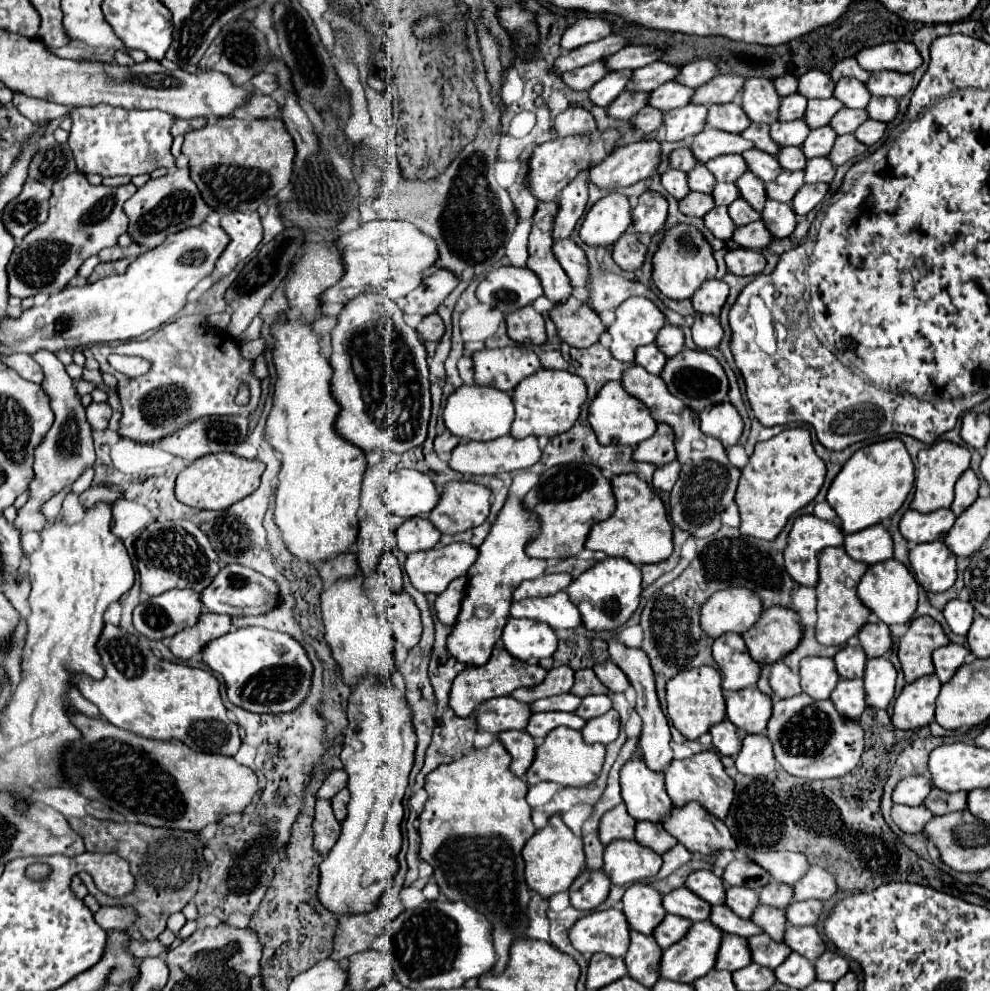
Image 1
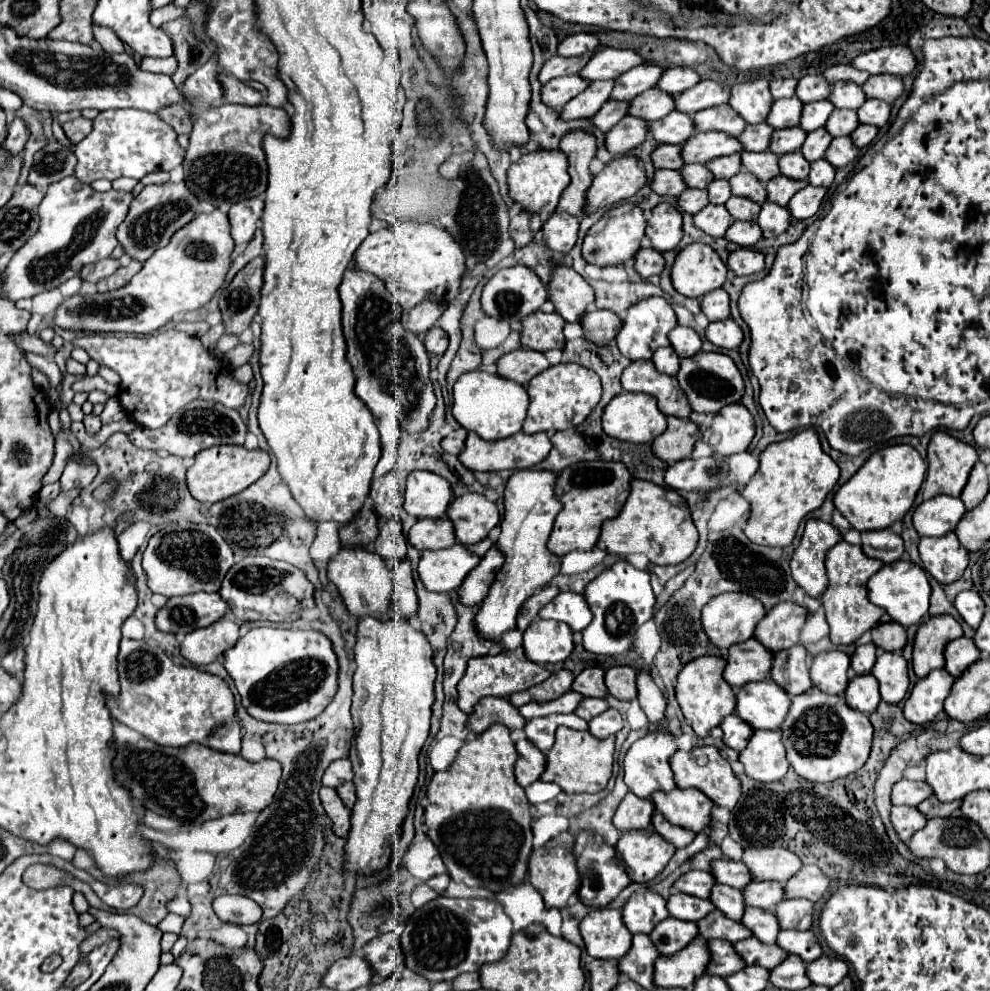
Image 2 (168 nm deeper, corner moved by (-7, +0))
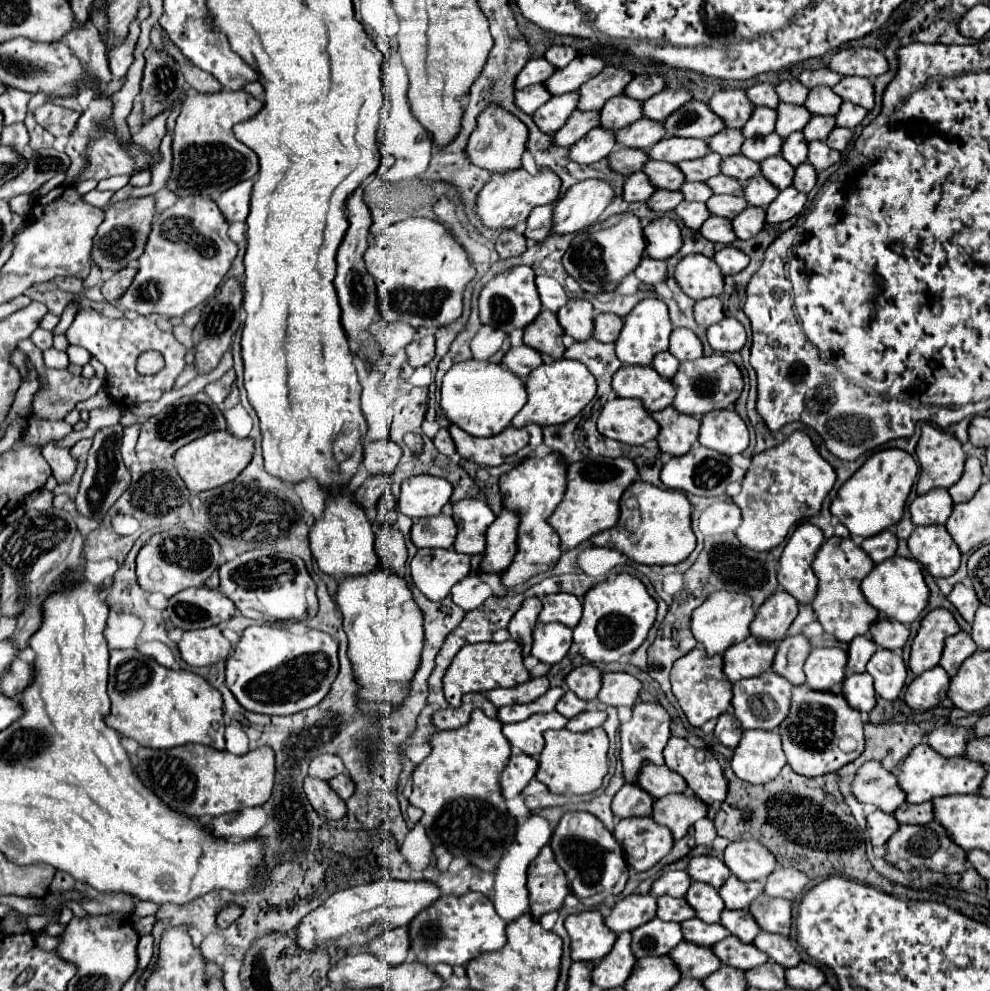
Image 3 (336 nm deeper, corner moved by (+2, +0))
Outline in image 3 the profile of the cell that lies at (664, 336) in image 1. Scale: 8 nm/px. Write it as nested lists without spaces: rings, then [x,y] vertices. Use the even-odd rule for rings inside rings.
[[[673,328],[669,352],[673,356],[677,356],[681,362],[697,360],[697,358],[703,356],[701,342],[699,342],[699,338],[689,328]]]

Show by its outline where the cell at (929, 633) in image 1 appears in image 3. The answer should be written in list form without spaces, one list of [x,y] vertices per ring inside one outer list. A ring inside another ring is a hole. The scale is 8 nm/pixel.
[[[943,608],[931,610],[921,620],[919,632],[911,644],[911,660],[909,660],[911,672],[915,676],[921,676],[925,670],[937,666],[943,654],[945,638],[957,632],[959,632],[959,624],[955,622],[949,610]]]

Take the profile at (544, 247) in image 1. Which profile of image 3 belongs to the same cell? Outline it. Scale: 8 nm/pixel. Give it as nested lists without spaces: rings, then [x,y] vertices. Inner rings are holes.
[[[569,298],[565,306],[559,308],[557,318],[561,328],[573,340],[587,340],[593,330],[593,306],[585,298]]]

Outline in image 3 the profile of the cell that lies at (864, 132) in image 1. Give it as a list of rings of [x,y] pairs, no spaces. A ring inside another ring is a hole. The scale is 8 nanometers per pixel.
[[[837,128],[837,130],[833,130],[833,132],[829,134],[829,138],[827,138],[825,142],[827,142],[831,148],[843,152],[843,150],[847,150],[847,146],[849,146],[849,142],[851,142],[851,136],[853,136],[853,130],[849,130],[849,128]]]

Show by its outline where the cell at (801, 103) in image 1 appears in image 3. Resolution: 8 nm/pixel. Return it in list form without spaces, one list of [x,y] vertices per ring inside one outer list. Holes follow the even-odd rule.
[[[757,106],[753,110],[753,116],[749,118],[749,122],[743,126],[743,134],[745,134],[745,138],[767,136],[767,134],[775,132],[775,124],[777,124],[777,110],[767,108],[767,106]]]

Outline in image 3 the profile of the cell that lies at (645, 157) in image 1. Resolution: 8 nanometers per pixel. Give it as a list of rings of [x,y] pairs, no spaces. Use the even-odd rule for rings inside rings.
[[[585,180],[571,186],[555,206],[553,232],[571,234],[595,224],[613,198],[615,190],[605,180]]]

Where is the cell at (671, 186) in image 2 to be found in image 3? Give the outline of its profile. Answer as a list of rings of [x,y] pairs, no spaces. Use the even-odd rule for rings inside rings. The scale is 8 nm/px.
[[[633,172],[623,186],[623,198],[627,202],[637,202],[637,200],[649,200],[649,196],[653,196],[657,188],[653,188],[653,184],[649,182],[649,178],[645,178],[645,172]]]

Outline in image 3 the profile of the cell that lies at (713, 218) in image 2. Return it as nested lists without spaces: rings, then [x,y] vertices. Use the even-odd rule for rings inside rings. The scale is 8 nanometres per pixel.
[[[681,202],[681,206],[677,206],[675,214],[683,220],[683,224],[691,230],[699,230],[705,222],[705,218],[709,218],[709,208],[703,202]]]

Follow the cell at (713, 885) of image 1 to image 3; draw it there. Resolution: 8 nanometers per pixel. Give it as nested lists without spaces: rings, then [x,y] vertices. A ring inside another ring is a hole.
[[[667,872],[659,880],[653,882],[651,894],[653,896],[669,894],[673,898],[685,898],[689,886],[691,886],[691,878],[687,872]]]

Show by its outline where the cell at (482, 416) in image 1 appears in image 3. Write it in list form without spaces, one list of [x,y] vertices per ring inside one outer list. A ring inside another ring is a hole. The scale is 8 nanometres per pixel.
[[[459,362],[443,376],[441,408],[453,424],[471,436],[495,436],[503,432],[525,402],[527,392],[523,380],[493,362]]]

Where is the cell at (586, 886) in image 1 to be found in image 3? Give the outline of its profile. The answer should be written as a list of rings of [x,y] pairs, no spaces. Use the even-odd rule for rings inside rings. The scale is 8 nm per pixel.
[[[565,812],[553,832],[551,848],[557,864],[567,874],[573,894],[587,906],[599,906],[605,898],[619,894],[629,878],[629,868],[621,846],[613,834],[589,812]]]

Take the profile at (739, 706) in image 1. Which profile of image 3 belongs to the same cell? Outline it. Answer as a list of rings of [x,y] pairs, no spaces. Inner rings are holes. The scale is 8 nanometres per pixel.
[[[763,672],[755,678],[745,678],[733,684],[733,708],[743,728],[759,728],[759,730],[775,730],[787,716],[791,704],[791,684],[777,676],[775,672]]]

